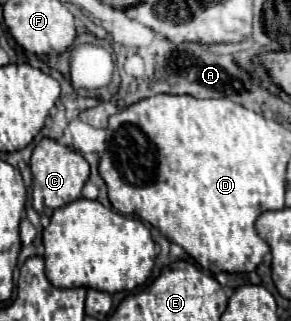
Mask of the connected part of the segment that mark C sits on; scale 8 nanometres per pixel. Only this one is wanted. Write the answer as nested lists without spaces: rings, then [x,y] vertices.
[[[44,137],[32,151],[30,169],[32,169],[32,179],[34,179],[34,193],[32,193],[34,209],[40,215],[48,215],[48,217],[52,215],[54,209],[80,199],[80,191],[90,175],[88,161],[80,153],[76,153],[74,149],[68,149],[66,145],[60,145],[58,141],[48,139],[48,137]]]

